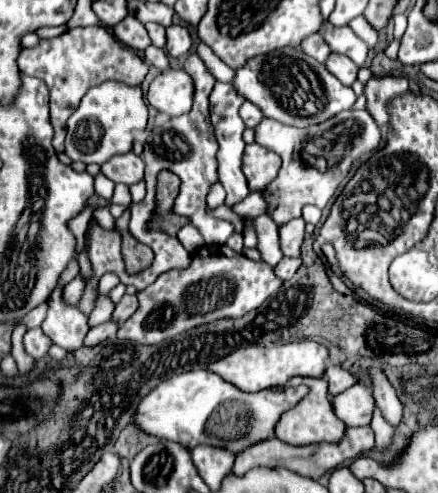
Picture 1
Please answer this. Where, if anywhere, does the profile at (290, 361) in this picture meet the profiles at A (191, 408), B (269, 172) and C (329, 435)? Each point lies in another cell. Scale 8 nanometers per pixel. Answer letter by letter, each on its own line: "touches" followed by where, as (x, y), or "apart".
A: touches (241, 389)
B: apart
C: touches (303, 376)

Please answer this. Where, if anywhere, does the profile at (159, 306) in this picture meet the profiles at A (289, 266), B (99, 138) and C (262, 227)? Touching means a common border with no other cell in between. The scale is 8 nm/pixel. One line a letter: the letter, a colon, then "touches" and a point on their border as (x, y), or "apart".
A: touches (277, 275)
B: apart
C: touches (268, 263)

